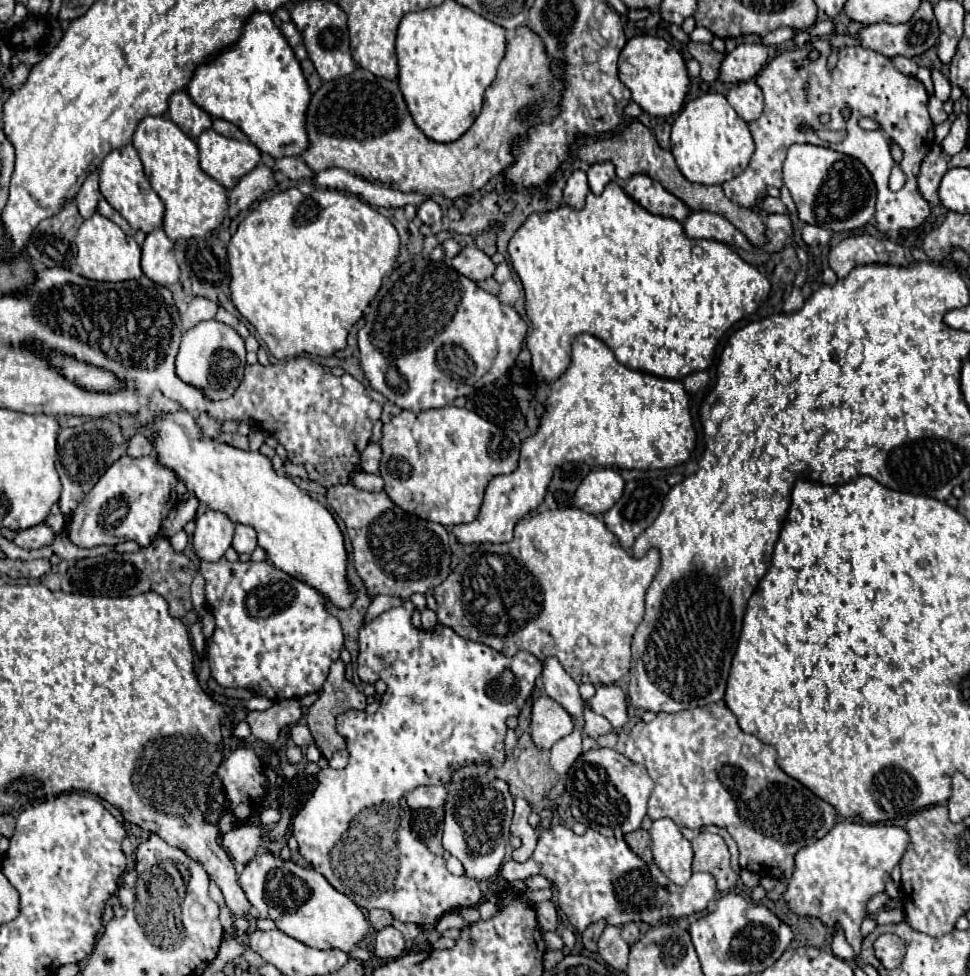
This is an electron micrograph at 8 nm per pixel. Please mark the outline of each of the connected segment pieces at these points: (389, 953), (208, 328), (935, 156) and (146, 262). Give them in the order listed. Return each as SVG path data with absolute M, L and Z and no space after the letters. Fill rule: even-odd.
M385 927L375 937L375 955L381 959L395 959L403 953L405 939L395 927Z
M215 319L197 323L193 329L189 329L183 335L179 353L175 357L175 373L179 375L179 379L183 379L187 385L193 385L199 391L203 391L203 395L209 401L229 399L231 395L235 395L239 383L243 381L243 369L245 369L245 341L237 335L235 329L231 329L229 325L223 325ZM221 357L235 357L239 361L239 367L233 375L225 375L225 373L217 371L217 361Z
M933 145L933 149L927 153L927 157L921 163L921 171L917 175L917 187L921 197L929 205L939 205L939 183L943 175L949 169L949 155L941 149L941 145Z
M161 227L147 235L141 249L141 269L153 283L171 285L179 281L179 265L173 255L173 241Z

